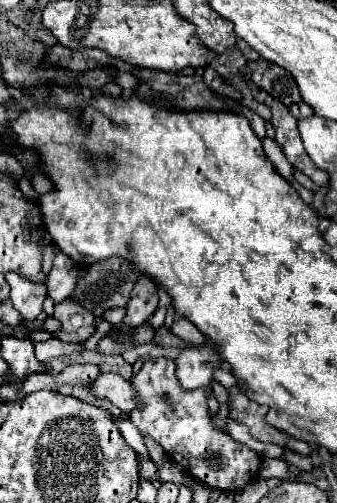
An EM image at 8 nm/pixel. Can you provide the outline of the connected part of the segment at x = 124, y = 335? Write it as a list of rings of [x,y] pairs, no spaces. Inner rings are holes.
[[[117,324],[109,336],[105,336],[99,342],[99,350],[103,354],[123,354],[133,350],[139,344],[151,342],[155,338],[155,328],[151,324],[141,324],[141,326],[127,326],[127,324]]]

